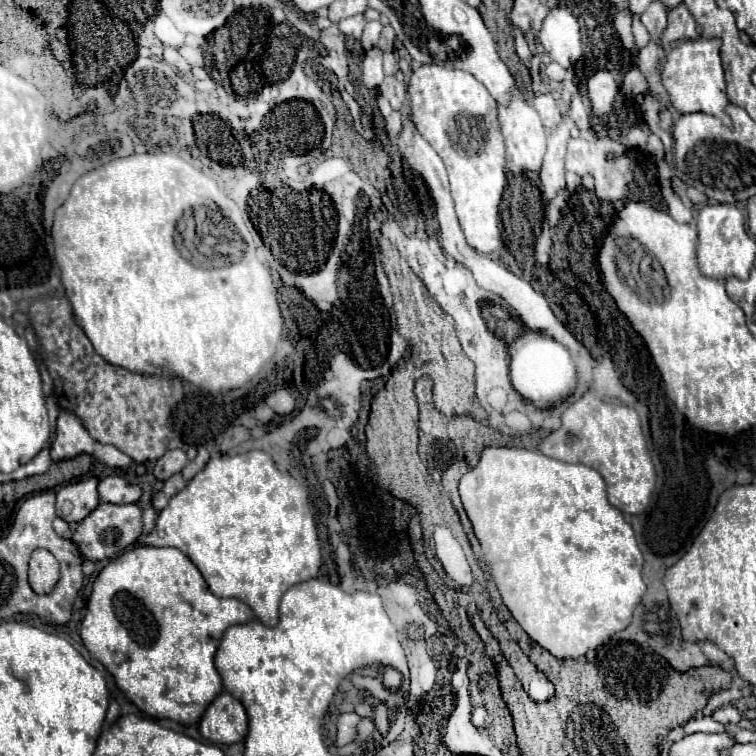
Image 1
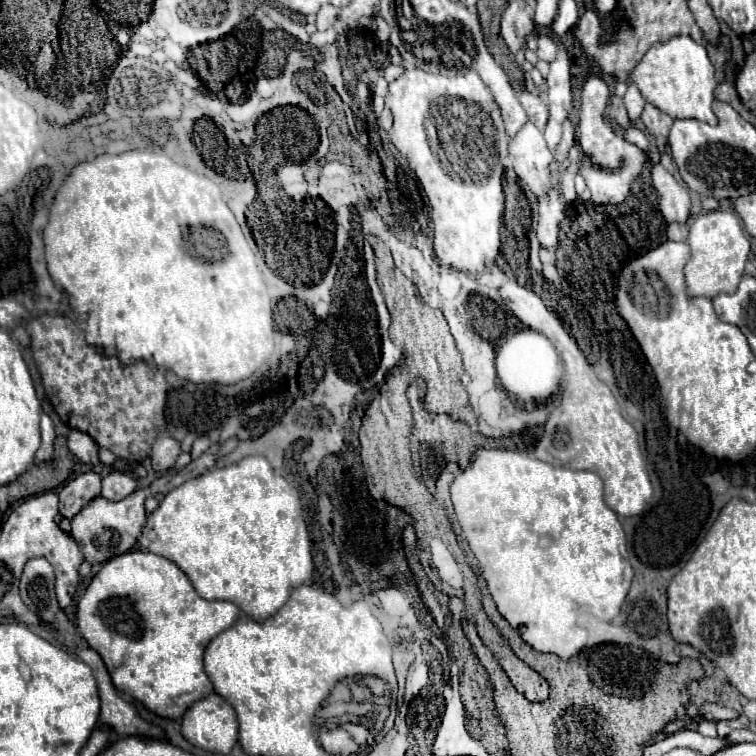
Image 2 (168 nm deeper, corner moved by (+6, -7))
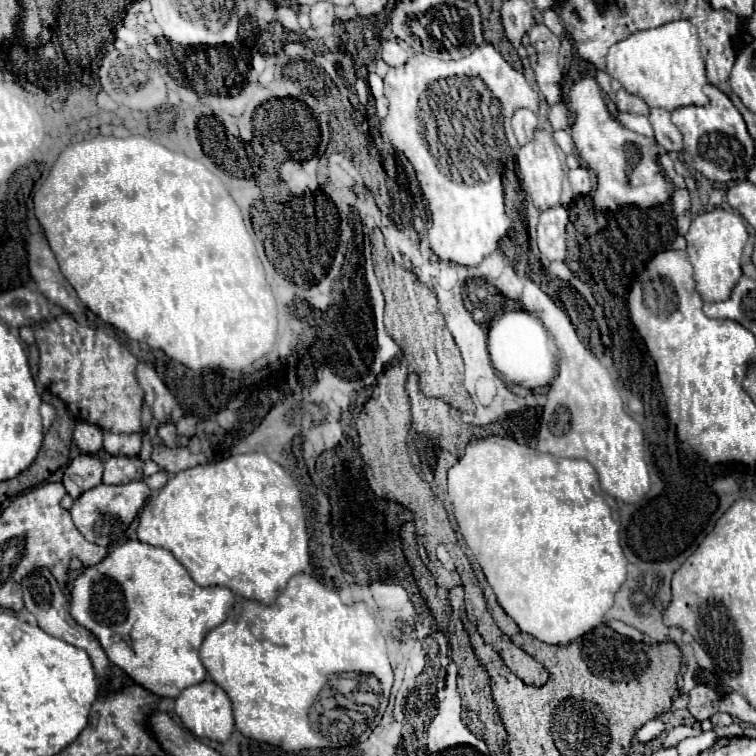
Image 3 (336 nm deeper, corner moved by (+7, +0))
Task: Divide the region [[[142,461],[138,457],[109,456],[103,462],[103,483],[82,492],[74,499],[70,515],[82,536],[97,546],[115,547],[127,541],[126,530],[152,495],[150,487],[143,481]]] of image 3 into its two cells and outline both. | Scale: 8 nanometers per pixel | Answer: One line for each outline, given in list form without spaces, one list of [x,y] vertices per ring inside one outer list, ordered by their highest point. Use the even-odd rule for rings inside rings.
[[[109,456],[103,462],[103,483],[108,485],[128,484],[143,479],[142,461],[138,457]]]
[[[143,479],[118,485],[101,483],[82,492],[79,498],[74,499],[69,511],[74,525],[88,542],[111,548],[127,541],[126,530],[134,518],[139,517],[141,509],[151,495],[152,491]]]

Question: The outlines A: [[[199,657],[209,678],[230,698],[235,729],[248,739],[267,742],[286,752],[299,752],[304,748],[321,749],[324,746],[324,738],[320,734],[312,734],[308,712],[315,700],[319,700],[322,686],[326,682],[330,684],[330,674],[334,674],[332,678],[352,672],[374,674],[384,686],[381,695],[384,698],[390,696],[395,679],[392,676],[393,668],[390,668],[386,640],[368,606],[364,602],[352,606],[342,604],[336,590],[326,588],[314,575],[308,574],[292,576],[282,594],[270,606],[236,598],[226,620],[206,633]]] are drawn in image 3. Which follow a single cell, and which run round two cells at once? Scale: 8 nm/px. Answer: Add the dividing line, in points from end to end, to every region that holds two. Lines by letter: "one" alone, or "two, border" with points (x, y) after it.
A: one

